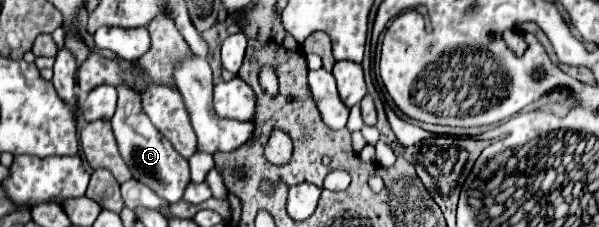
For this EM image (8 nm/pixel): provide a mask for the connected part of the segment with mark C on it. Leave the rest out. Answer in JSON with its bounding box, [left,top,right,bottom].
[111,86,191,202]

